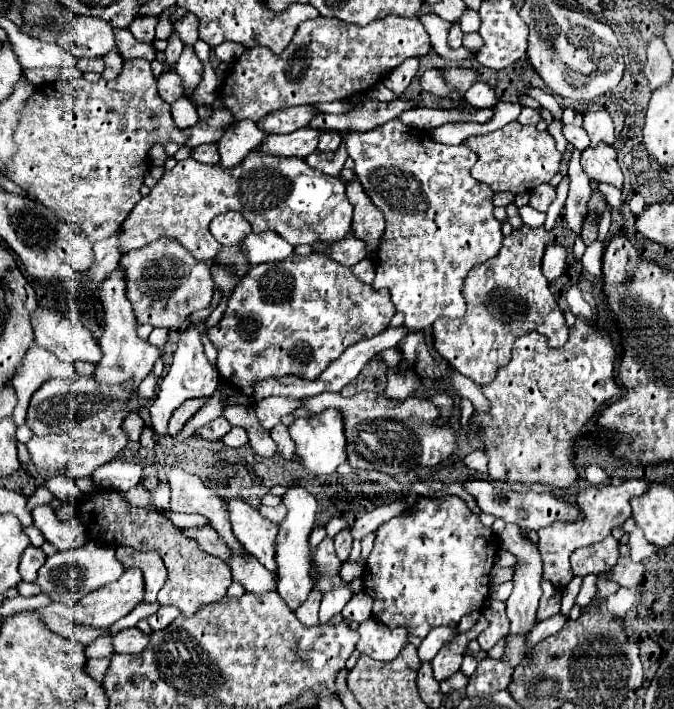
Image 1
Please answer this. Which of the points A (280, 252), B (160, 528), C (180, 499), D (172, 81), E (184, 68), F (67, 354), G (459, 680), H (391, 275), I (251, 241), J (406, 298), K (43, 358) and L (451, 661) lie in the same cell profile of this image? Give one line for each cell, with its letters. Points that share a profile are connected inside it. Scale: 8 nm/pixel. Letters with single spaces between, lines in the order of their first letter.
A I
B
C
D
E
F
G
H J
K
L

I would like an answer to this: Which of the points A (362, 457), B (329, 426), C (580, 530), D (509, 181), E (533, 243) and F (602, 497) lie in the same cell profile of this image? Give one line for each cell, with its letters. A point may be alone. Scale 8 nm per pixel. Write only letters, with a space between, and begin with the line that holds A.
A
B
C F
D
E

